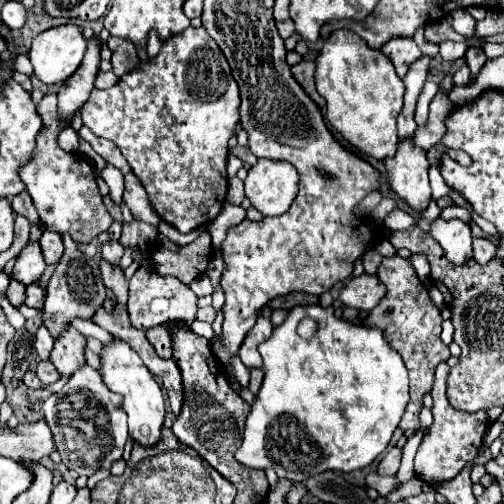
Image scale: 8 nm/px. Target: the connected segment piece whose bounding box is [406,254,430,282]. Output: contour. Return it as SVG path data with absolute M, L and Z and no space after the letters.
M410 254L406 260L412 264L412 268L416 268L416 274L420 276L420 280L422 280L422 282L426 282L426 280L428 280L428 274L430 274L430 266L428 266L426 256Z

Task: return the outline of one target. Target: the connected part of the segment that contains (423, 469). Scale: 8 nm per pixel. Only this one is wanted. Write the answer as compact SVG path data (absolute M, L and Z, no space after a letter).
M442 362L436 368L436 380L434 380L434 388L432 388L432 398L434 398L434 424L430 428L430 432L422 438L416 458L414 458L414 472L418 478L422 478L426 484L438 484L438 482L446 482L452 480L454 476L460 474L460 470L478 456L478 450L482 448L482 438L484 432L490 426L490 418L486 414L486 410L480 412L460 412L456 408L452 408L452 404L446 398L446 378L448 378L450 366L446 362Z

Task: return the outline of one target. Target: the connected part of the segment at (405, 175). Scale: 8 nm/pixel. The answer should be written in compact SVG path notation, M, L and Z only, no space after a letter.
M402 142L394 158L384 160L388 186L416 212L424 212L432 200L428 184L428 160L422 148Z

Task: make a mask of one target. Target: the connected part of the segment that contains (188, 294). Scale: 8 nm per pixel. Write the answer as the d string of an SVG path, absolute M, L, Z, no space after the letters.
M142 266L130 280L130 296L126 302L126 310L130 316L130 324L138 330L148 330L154 326L160 326L164 322L170 320L186 320L186 322L194 322L196 318L196 294L186 286L180 284L178 278L174 276L160 276L156 272L152 272L150 268Z

